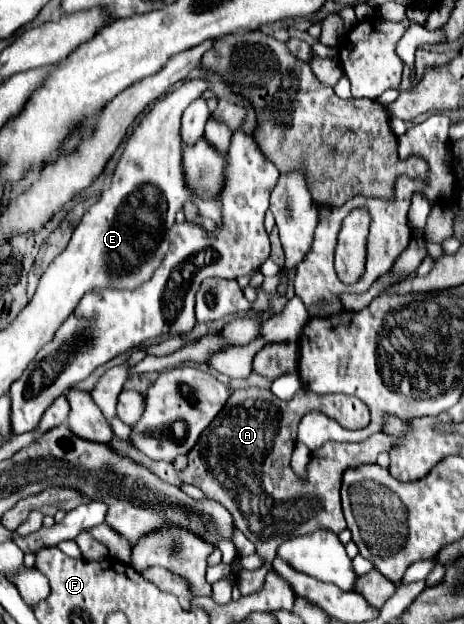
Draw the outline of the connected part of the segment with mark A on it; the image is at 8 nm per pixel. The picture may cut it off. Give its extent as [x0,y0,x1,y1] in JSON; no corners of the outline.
[112,388,396,570]

